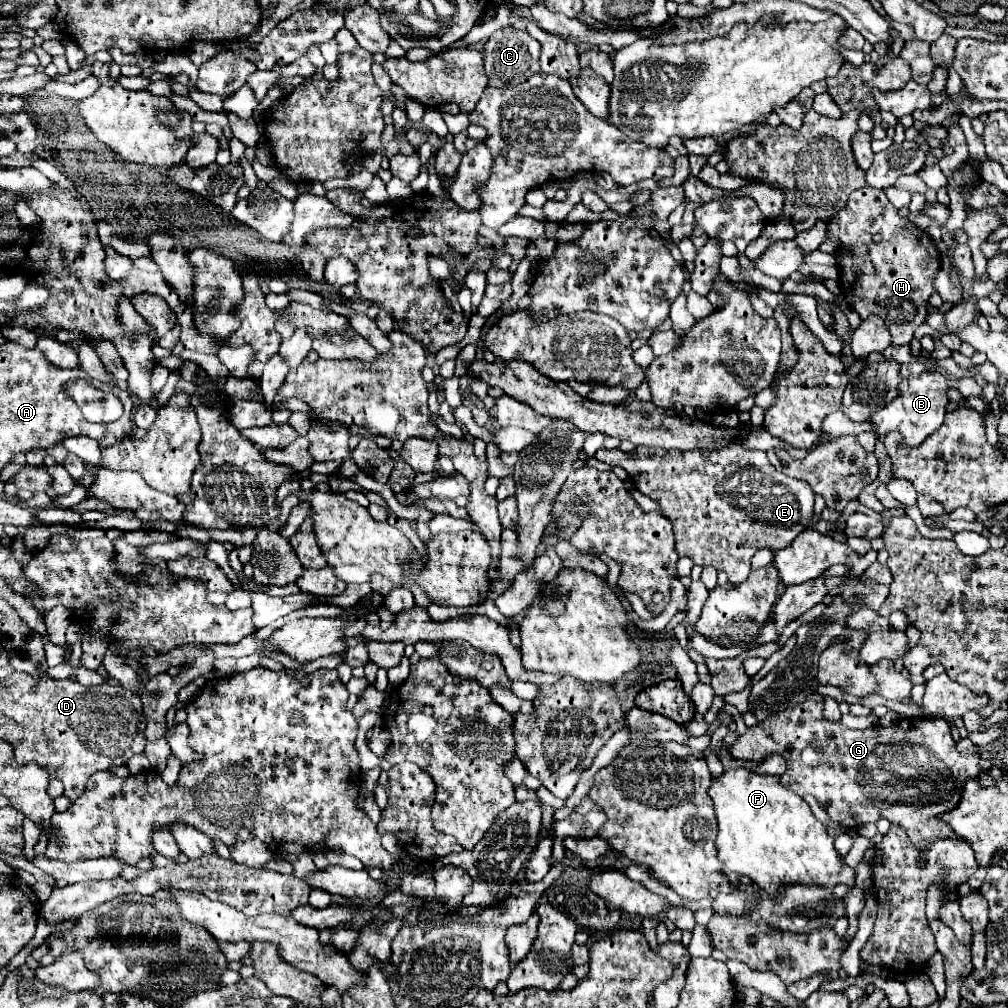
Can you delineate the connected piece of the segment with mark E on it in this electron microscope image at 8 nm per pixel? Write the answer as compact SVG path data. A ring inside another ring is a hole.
M730 444L720 450L698 450L698 452L666 452L662 448L634 448L632 452L622 452L618 448L606 450L600 448L596 458L610 464L622 466L628 476L634 480L636 488L652 498L662 502L660 512L672 522L674 536L676 536L676 550L680 556L688 556L694 564L700 566L714 566L716 570L724 570L728 580L740 584L750 574L750 560L756 550L772 548L782 550L786 548L802 530L812 524L814 518L814 492L812 488L796 478L788 478L786 474L778 472L766 458L762 450L748 450L738 444ZM690 488L690 496L676 494Z

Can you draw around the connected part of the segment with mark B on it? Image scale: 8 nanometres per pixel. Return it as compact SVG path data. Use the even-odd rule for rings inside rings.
M924 370L920 376L904 378L902 384L900 384L898 398L888 402L884 408L878 408L872 414L870 424L878 430L880 438L884 438L884 434L890 432L890 430L902 430L904 444L918 446L918 444L922 444L922 440L926 436L930 436L932 432L936 432L942 426L946 406L950 402L948 400L948 390L950 390L948 376L940 370Z

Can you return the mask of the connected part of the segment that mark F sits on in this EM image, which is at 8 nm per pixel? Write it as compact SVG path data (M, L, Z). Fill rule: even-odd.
M746 768L724 770L712 780L710 798L714 802L718 820L718 860L732 886L739 886L739 879L748 876L776 900L780 884L816 884L824 888L834 888L836 884L854 884L854 868L844 864L842 856L834 848L834 840L826 834L824 824L814 818L810 806L798 794L780 784L780 776L756 774Z

